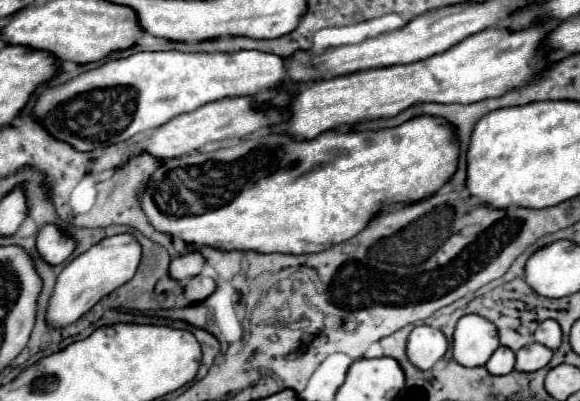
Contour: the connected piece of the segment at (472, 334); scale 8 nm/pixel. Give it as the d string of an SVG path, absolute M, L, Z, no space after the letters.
M476 314L462 316L454 332L454 360L462 366L484 366L500 346L496 326Z

